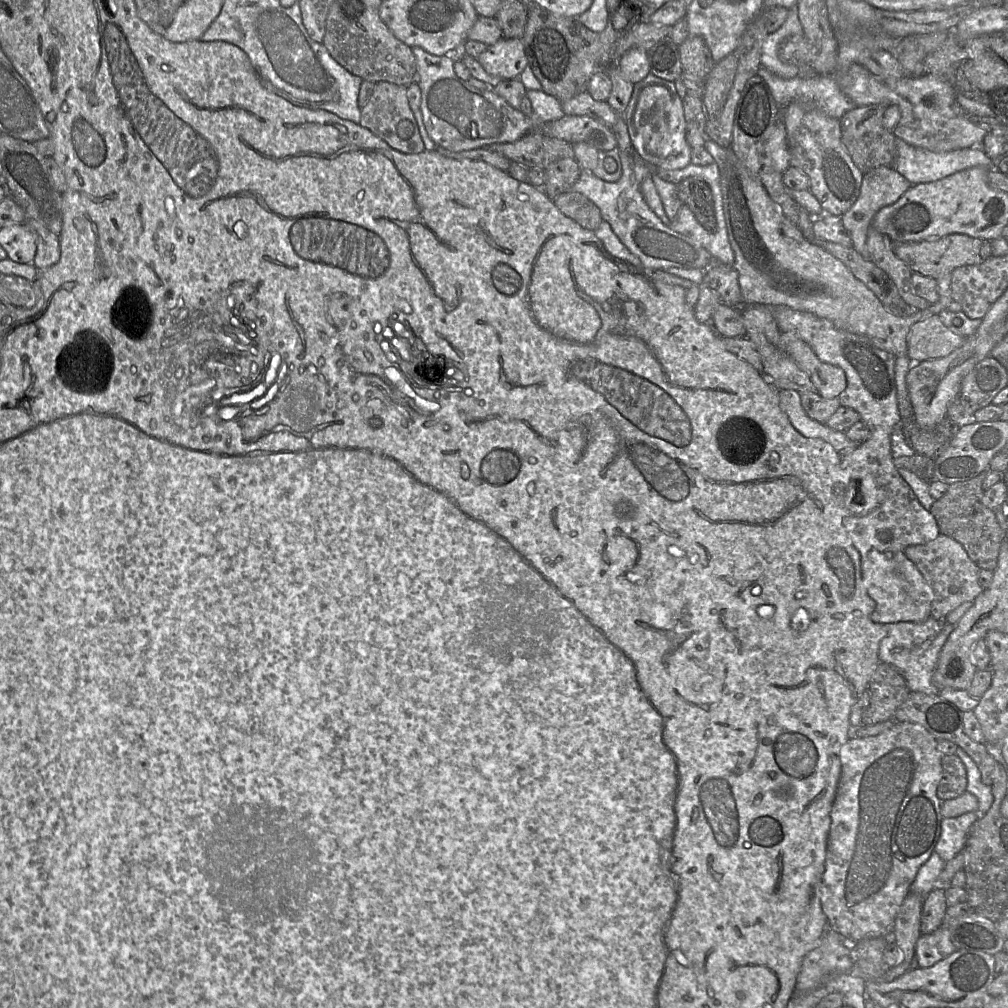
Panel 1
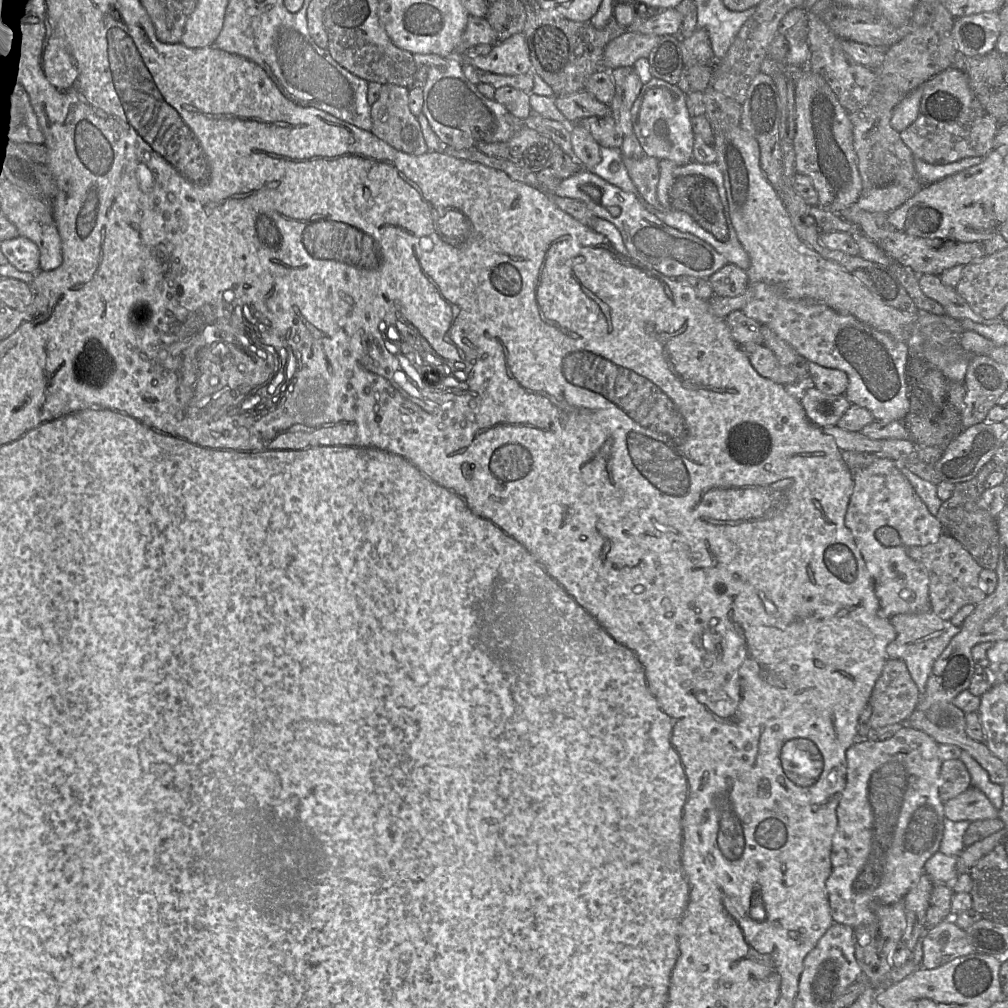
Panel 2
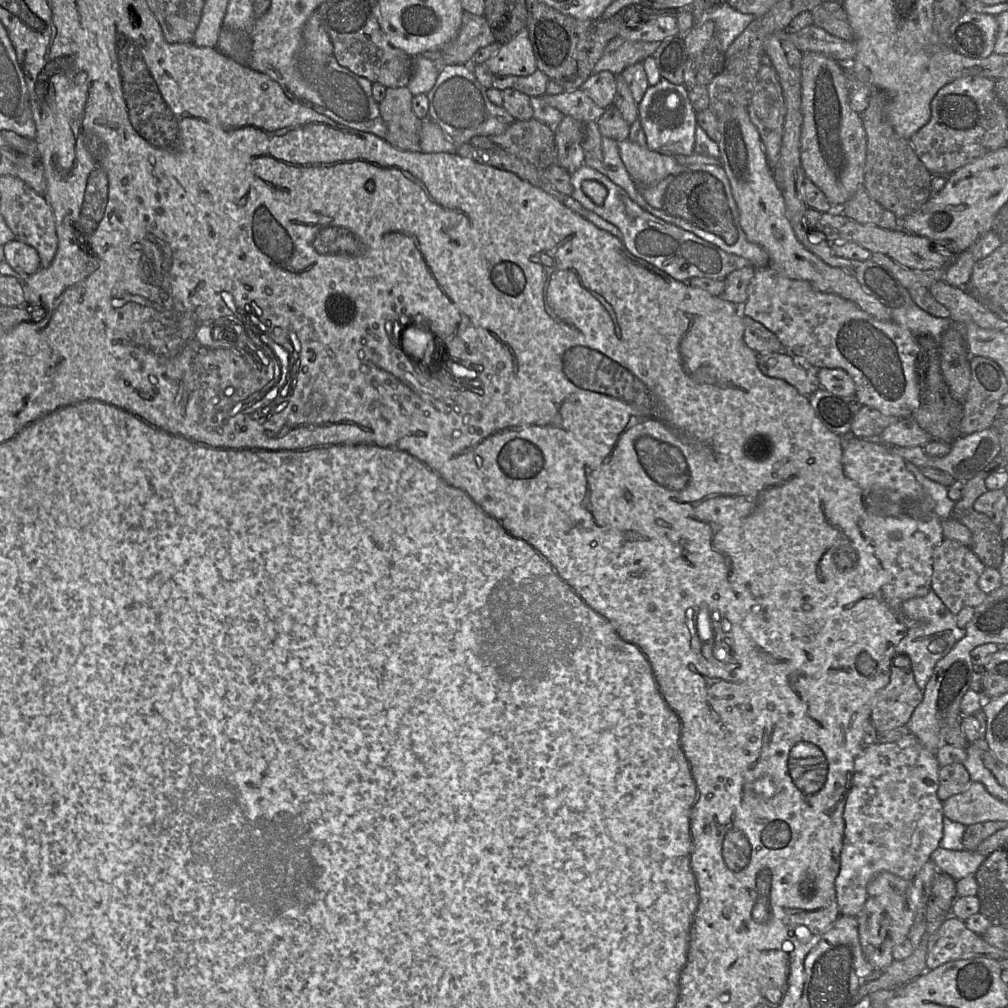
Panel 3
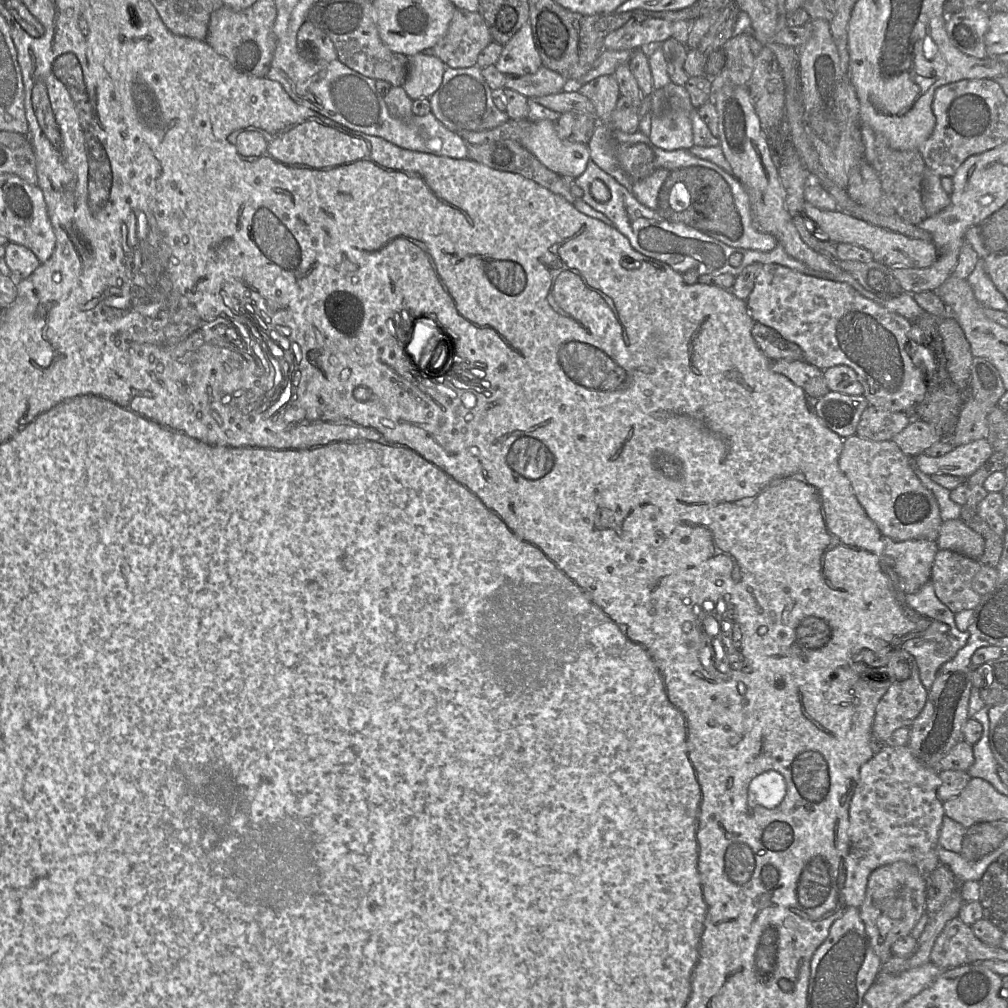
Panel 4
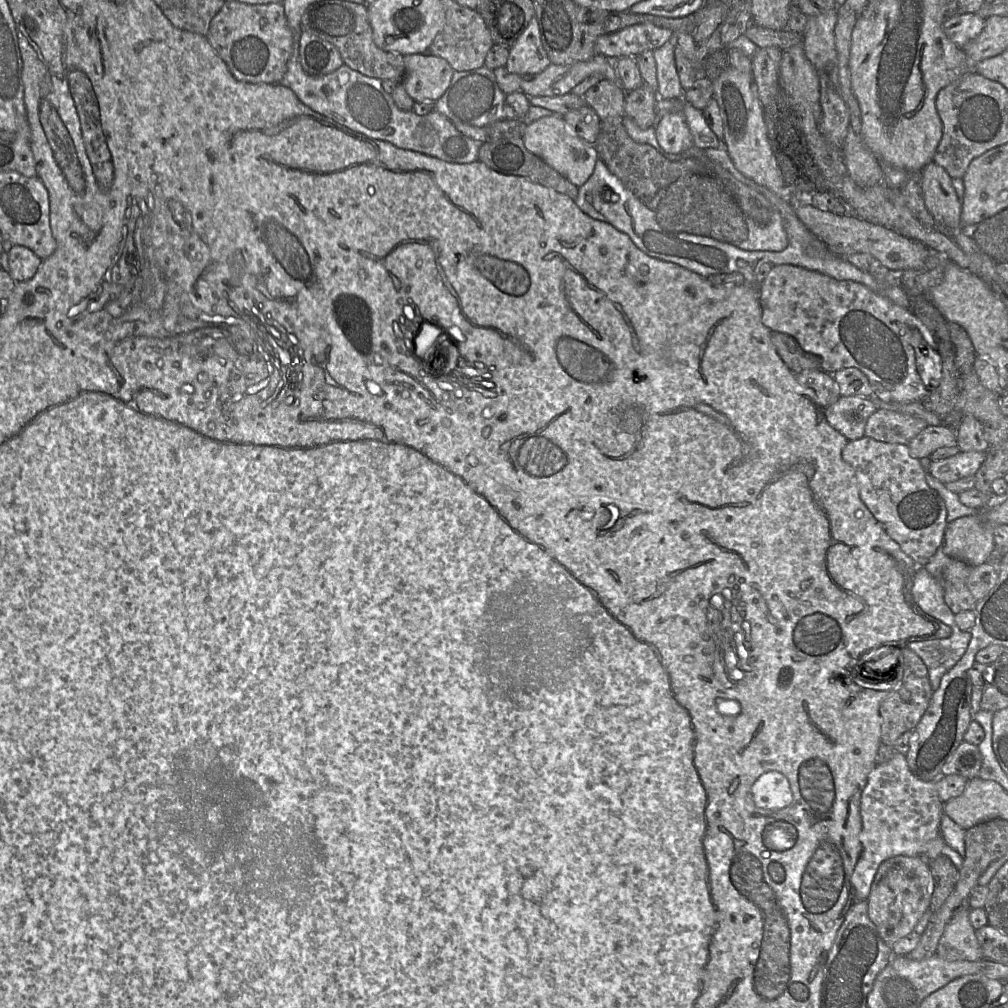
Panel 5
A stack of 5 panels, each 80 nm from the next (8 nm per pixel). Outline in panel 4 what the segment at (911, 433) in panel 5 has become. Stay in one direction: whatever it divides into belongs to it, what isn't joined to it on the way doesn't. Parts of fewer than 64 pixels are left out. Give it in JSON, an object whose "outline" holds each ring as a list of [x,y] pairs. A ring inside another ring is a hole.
{"outline":[[[869,405],[861,415],[855,435],[872,441],[892,440],[913,418],[910,413],[892,412]]]}

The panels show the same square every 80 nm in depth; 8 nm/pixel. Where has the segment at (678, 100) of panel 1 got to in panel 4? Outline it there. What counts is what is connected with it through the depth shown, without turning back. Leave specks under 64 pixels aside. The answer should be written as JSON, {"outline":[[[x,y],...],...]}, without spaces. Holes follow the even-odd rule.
{"outline":[[[674,83],[654,89],[650,98],[652,125],[648,135],[652,144],[665,151],[690,150],[694,146],[691,114],[666,107],[663,99],[670,96]]]}

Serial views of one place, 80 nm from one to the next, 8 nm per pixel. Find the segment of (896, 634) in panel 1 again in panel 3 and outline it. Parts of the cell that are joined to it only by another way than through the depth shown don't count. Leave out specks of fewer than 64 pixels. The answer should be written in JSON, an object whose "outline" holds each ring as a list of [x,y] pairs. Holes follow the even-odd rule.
{"outline":[[[932,589],[925,596],[904,601],[902,613],[907,618],[908,628],[906,635],[896,646],[896,653],[909,656],[915,682],[924,691],[936,663],[964,637],[965,629],[957,627],[955,615],[948,610]]]}

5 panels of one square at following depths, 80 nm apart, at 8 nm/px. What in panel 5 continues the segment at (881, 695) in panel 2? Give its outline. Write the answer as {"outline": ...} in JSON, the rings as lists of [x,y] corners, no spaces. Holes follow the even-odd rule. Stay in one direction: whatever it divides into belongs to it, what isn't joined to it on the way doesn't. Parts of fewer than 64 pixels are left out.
{"outline":[[[906,647],[892,648],[891,652],[903,659],[903,677],[900,685],[881,701],[879,713],[881,717],[881,743],[893,747],[902,734],[908,731],[912,732],[915,729],[928,708],[934,691],[929,681],[927,668],[918,655]]]}

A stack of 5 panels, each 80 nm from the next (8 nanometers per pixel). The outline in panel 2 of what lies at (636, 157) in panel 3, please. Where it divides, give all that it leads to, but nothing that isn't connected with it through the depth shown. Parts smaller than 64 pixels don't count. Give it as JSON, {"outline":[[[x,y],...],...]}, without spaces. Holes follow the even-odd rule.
{"outline":[[[644,155],[641,158],[622,158],[622,161],[640,196],[653,207],[661,208],[657,198],[660,160]]]}

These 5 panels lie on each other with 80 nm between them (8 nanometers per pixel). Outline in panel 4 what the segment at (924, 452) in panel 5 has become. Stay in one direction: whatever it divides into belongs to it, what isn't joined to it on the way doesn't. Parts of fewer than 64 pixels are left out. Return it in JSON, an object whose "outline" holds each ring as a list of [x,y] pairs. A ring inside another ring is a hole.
{"outline":[[[913,418],[909,425],[893,437],[892,441],[904,454],[914,458],[942,439],[931,425],[918,418]]]}

